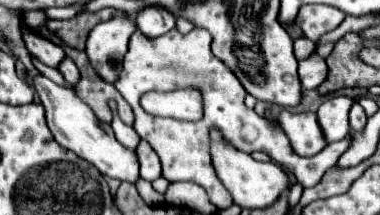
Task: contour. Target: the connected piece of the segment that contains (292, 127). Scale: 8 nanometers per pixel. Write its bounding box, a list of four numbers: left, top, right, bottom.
[277,109,325,157]

